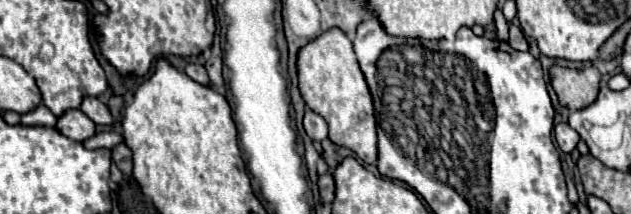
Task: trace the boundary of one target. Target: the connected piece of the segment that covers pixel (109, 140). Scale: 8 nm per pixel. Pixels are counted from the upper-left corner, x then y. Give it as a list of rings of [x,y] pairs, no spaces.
[[[102,131],[102,133],[96,133],[94,137],[86,139],[82,145],[88,147],[88,149],[98,149],[98,147],[104,147],[104,149],[114,149],[114,145],[122,143],[122,135],[116,133],[116,131]]]

